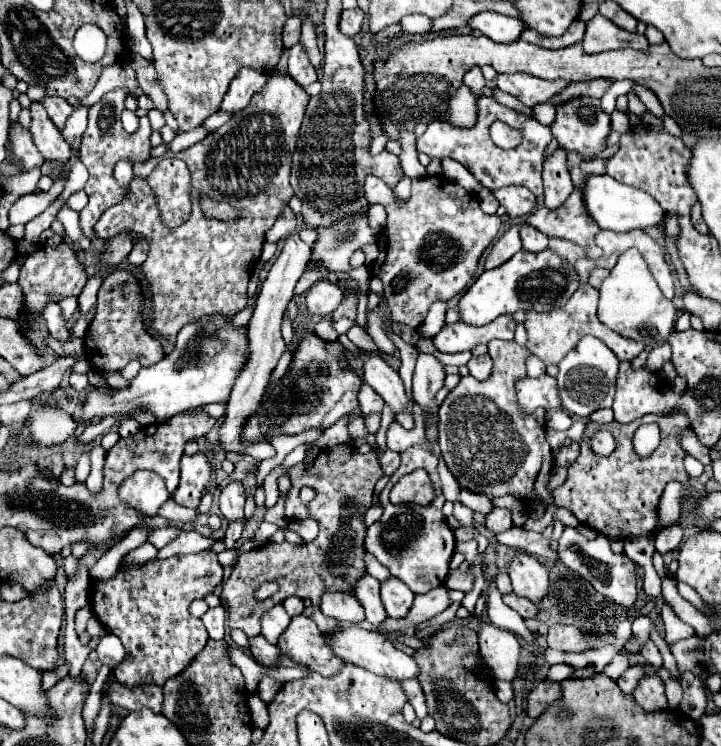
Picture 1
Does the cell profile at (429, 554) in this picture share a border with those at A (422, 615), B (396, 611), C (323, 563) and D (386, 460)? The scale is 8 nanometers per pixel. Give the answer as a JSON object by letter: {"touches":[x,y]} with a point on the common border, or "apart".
{"A":{"touches":[430,589]},"B":{"touches":[403,583]},"C":{"touches":[365,538]},"D":{"touches":[399,466]}}

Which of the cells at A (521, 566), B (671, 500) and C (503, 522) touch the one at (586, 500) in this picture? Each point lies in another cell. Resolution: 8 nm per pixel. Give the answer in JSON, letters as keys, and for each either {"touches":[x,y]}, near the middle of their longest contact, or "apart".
{"A":"apart","B":{"touches":[678,501]},"C":"apart"}

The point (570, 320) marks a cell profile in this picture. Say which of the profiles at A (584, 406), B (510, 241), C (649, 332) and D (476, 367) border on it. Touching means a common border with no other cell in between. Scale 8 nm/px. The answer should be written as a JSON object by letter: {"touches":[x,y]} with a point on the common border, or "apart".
{"A":{"touches":[596,338]},"B":"apart","C":{"touches":[611,328]},"D":"apart"}

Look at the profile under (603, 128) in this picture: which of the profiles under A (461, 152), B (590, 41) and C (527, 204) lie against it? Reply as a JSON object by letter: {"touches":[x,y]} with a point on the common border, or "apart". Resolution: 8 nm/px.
{"A":{"touches":[551,132]},"B":"apart","C":"apart"}

